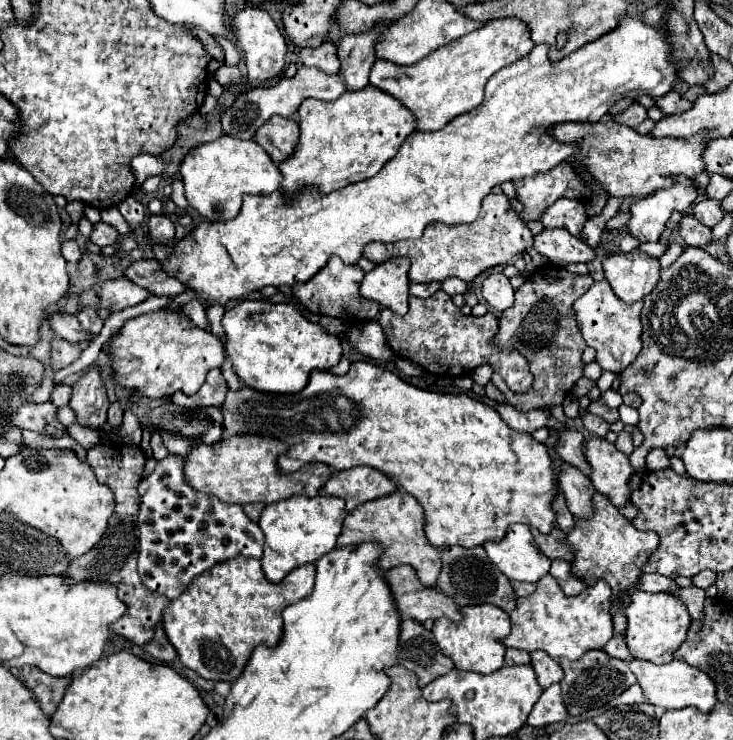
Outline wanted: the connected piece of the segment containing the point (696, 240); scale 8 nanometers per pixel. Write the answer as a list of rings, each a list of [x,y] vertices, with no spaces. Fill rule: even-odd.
[[[685,215],[681,219],[679,235],[691,247],[707,247],[713,241],[711,229],[707,225],[701,225],[701,221],[697,221],[695,217],[689,217],[689,215]]]

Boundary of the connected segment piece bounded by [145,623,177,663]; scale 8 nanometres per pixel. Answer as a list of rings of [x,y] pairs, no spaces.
[[[163,623],[157,625],[155,637],[145,645],[145,651],[147,651],[149,655],[153,655],[155,659],[165,661],[165,663],[169,663],[169,661],[173,661],[173,659],[177,657],[175,647],[173,647],[173,645],[169,643],[169,639],[167,639],[167,633],[165,633],[165,629],[163,629]]]

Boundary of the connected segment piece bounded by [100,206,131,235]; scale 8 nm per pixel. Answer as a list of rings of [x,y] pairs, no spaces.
[[[115,207],[102,209],[100,211],[101,220],[115,227],[120,235],[129,234],[131,232],[129,224],[123,218],[119,210]]]

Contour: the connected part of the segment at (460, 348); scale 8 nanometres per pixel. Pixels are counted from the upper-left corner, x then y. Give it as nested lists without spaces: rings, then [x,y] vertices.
[[[443,289],[427,299],[409,297],[409,311],[405,317],[399,317],[391,309],[383,309],[379,313],[379,325],[383,327],[387,343],[397,357],[411,359],[433,375],[457,377],[489,363],[505,379],[513,393],[527,393],[533,385],[533,375],[525,357],[517,351],[501,351],[491,345],[491,337],[497,333],[495,313],[485,313],[483,317],[463,315]]]

